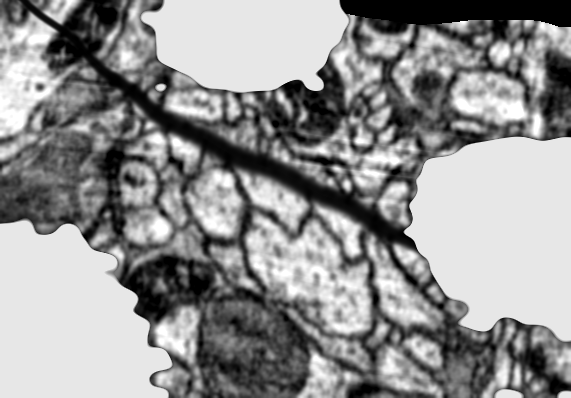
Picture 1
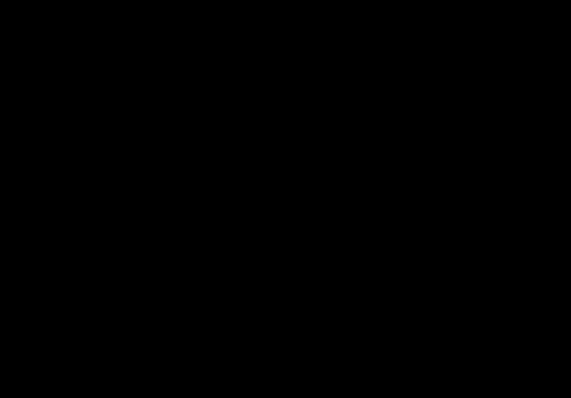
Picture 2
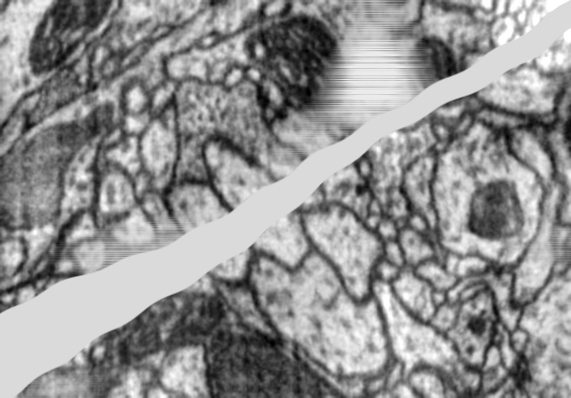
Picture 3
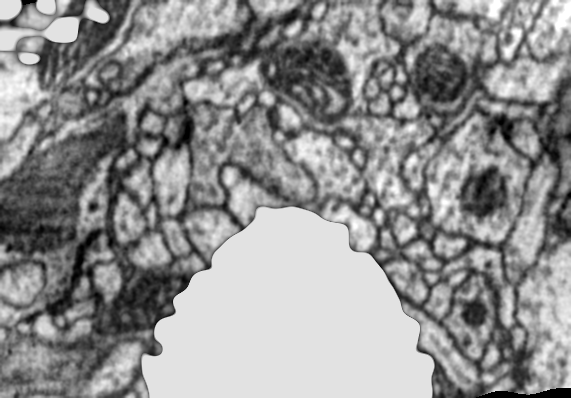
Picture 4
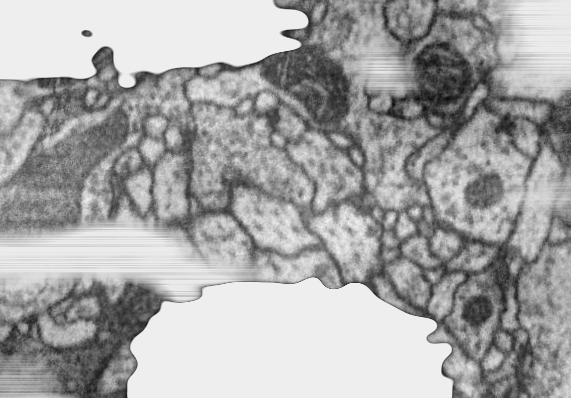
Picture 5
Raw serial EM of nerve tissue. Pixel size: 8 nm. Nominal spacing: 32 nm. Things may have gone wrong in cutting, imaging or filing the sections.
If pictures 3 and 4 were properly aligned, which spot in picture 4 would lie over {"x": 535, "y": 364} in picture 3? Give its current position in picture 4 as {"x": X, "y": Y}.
{"x": 533, "y": 361}

